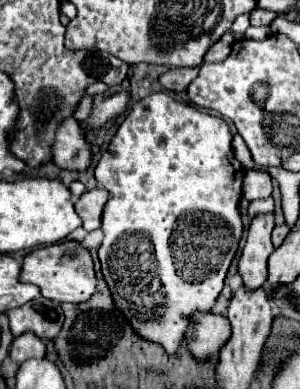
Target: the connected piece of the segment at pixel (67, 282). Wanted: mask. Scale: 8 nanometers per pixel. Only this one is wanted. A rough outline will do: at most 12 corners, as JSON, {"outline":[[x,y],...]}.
{"outline":[[76,240],[36,248],[22,282],[80,304],[96,292],[94,262]]}

